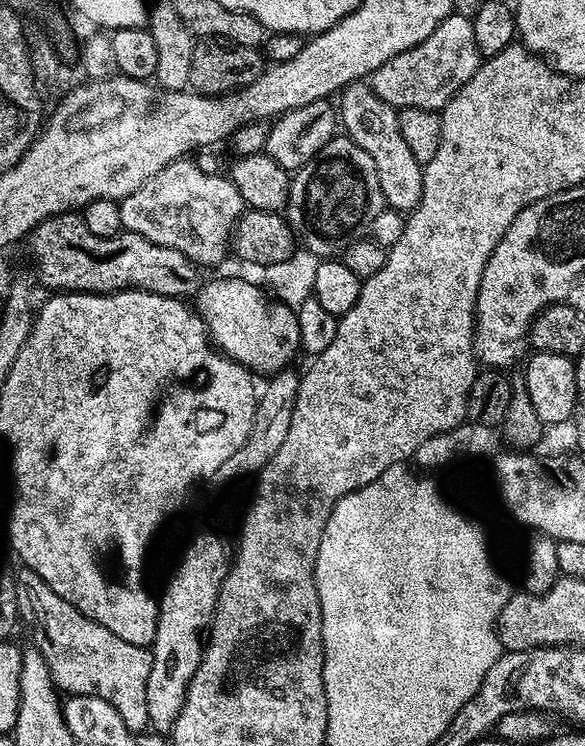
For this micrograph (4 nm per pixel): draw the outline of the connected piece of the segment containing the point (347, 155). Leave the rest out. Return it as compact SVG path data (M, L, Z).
M337 134L330 142L326 142L319 154L306 167L299 169L291 177L291 181L286 219L292 227L292 235L298 238L303 247L305 244L316 258L332 258L343 253L345 248L349 248L354 241L365 235L366 230L371 229L374 218L378 218L378 214L386 208L382 182L378 182L378 169L370 154L366 154L362 146L358 146L344 134Z

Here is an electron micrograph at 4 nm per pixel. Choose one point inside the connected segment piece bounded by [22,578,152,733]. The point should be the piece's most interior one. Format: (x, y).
(84, 658)

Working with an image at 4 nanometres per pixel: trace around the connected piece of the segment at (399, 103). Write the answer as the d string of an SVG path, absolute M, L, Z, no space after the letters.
M450 15L418 46L394 54L390 62L382 62L370 77L370 86L382 102L397 110L402 108L443 109L450 98L480 69L482 57L474 42L469 17Z

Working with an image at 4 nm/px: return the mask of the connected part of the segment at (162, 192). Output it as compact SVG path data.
M191 159L175 160L170 166L158 170L154 178L150 178L134 194L125 196L119 201L122 210L123 231L142 234L150 242L158 246L166 246L170 250L178 250L186 258L190 258L193 264L220 264L224 255L229 255L230 241L236 223L246 211L246 205L242 194L233 186L231 179L224 174L204 174L199 166Z

